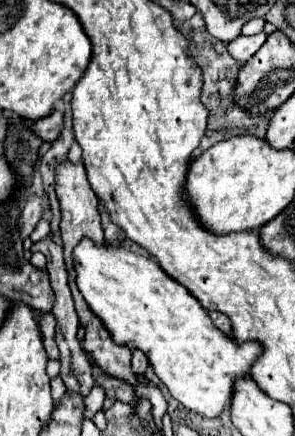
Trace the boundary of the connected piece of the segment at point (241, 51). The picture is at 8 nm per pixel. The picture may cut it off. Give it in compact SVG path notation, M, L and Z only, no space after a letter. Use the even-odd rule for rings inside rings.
M258 33L254 37L236 37L234 41L228 43L228 53L238 61L238 63L246 63L266 41L266 33Z

